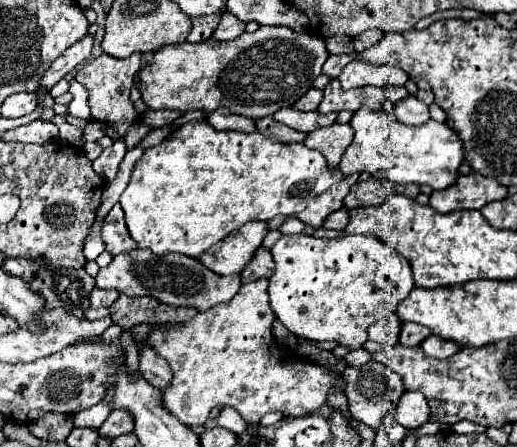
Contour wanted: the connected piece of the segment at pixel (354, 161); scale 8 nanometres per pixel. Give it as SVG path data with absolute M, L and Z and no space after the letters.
M361 107L351 119L351 127L355 129L355 139L339 163L345 175L367 171L377 179L391 179L401 185L429 185L433 189L445 189L455 183L457 169L463 163L463 151L461 139L445 123L429 119L423 125L405 125L393 113Z

